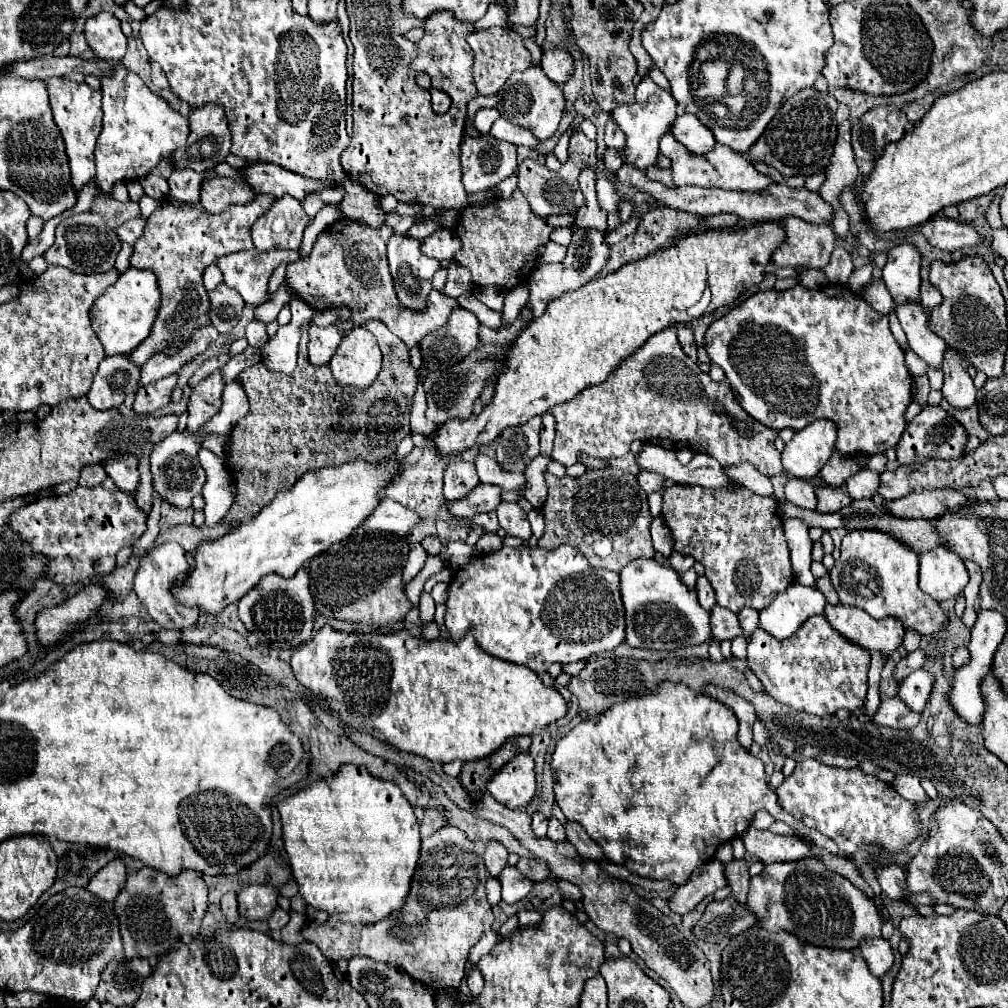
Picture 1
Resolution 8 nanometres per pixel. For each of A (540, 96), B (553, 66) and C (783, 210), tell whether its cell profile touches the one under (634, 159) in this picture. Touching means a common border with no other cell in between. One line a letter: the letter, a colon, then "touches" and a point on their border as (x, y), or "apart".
A: apart
B: apart
C: touches (634, 166)

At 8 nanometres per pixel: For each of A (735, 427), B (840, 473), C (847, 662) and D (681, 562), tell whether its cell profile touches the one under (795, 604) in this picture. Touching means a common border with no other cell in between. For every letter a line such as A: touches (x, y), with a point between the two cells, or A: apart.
A: apart
B: apart
C: touches (793, 633)
D: apart

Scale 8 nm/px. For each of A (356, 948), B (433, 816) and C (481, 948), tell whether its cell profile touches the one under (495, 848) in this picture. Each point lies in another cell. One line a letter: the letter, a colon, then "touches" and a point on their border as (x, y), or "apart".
A: touches (485, 866)
B: apart
C: apart

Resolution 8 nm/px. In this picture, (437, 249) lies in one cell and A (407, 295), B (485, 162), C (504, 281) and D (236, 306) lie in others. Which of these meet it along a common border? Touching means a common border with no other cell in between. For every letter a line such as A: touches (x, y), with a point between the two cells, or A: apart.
A: touches (426, 255)
B: apart
C: touches (459, 242)
D: apart

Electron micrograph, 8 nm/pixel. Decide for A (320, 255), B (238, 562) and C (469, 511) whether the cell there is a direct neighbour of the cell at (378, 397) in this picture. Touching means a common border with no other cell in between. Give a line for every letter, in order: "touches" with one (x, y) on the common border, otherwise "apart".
A: touches (388, 329)
B: touches (313, 471)
C: apart

